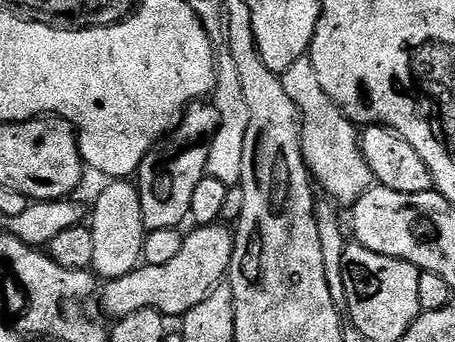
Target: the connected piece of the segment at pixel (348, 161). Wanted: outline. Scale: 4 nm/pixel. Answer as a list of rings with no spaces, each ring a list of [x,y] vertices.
[[[305,55],[298,59],[294,67],[283,73],[282,80],[286,95],[290,95],[290,99],[294,99],[300,109],[300,146],[309,174],[319,188],[321,185],[328,192],[325,194],[331,200],[344,207],[355,205],[359,197],[374,185],[372,172],[360,150],[357,126],[336,106],[334,99],[322,91],[322,83],[318,83],[318,71],[314,71],[311,56]]]

